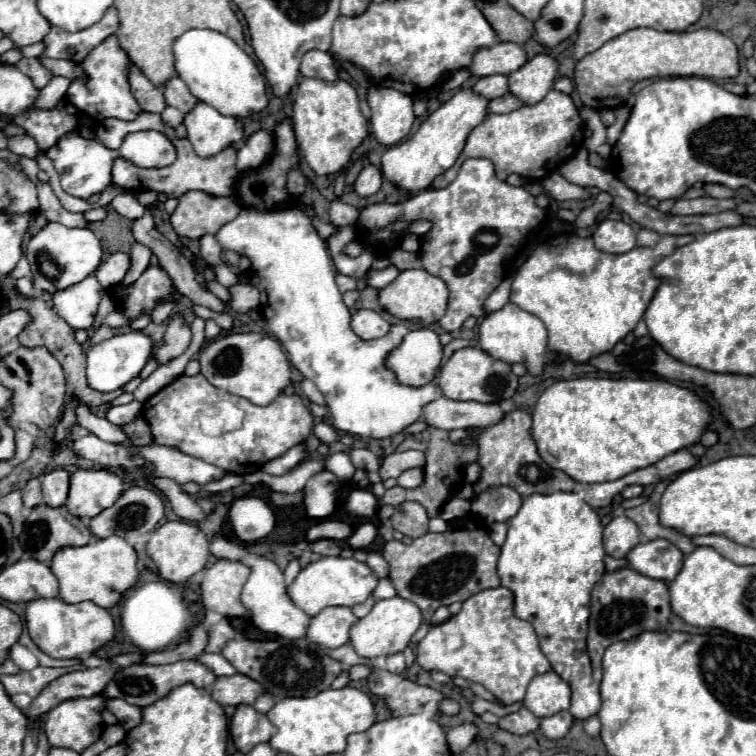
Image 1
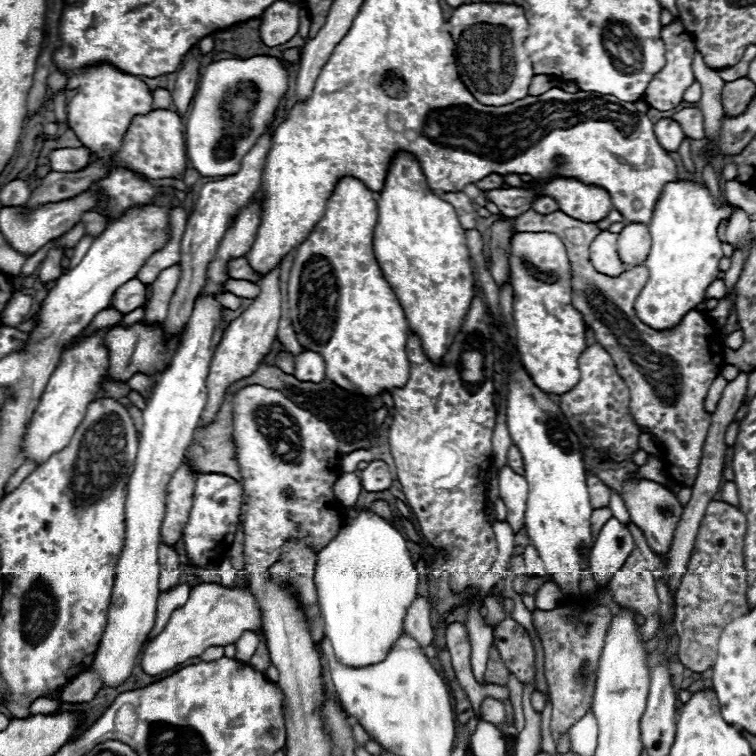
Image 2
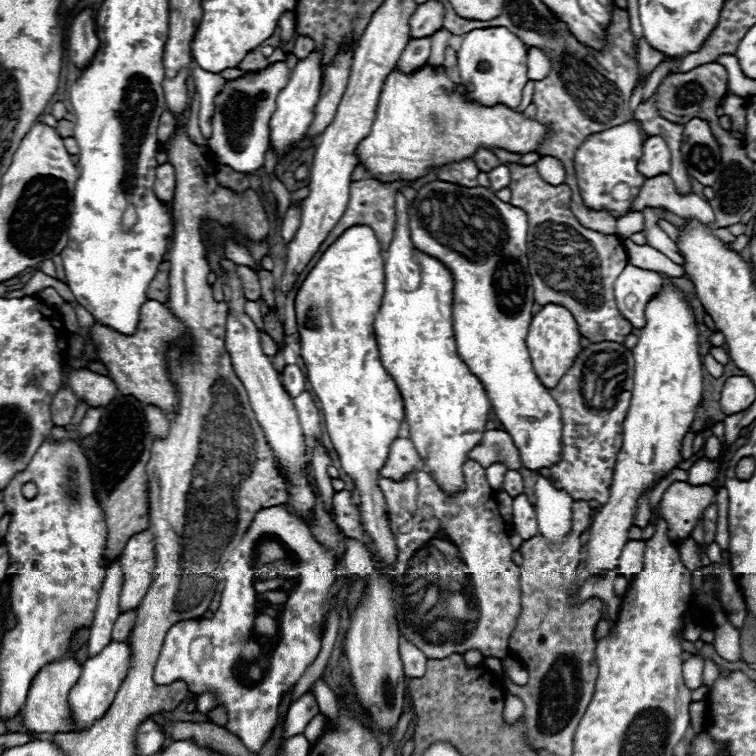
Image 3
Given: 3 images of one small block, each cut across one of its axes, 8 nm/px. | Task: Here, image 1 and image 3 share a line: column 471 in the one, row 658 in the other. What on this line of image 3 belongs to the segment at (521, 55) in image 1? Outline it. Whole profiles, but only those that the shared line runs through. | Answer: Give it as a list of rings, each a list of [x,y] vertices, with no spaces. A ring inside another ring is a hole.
[[[70,656],[60,660],[60,662],[46,664],[36,674],[36,678],[30,684],[24,708],[20,712],[24,726],[28,728],[30,734],[44,734],[44,732],[46,734],[66,734],[66,732],[72,732],[72,722],[68,720],[68,716],[70,716],[68,694],[76,686],[76,682],[80,680],[80,674],[82,674],[82,666]]]

